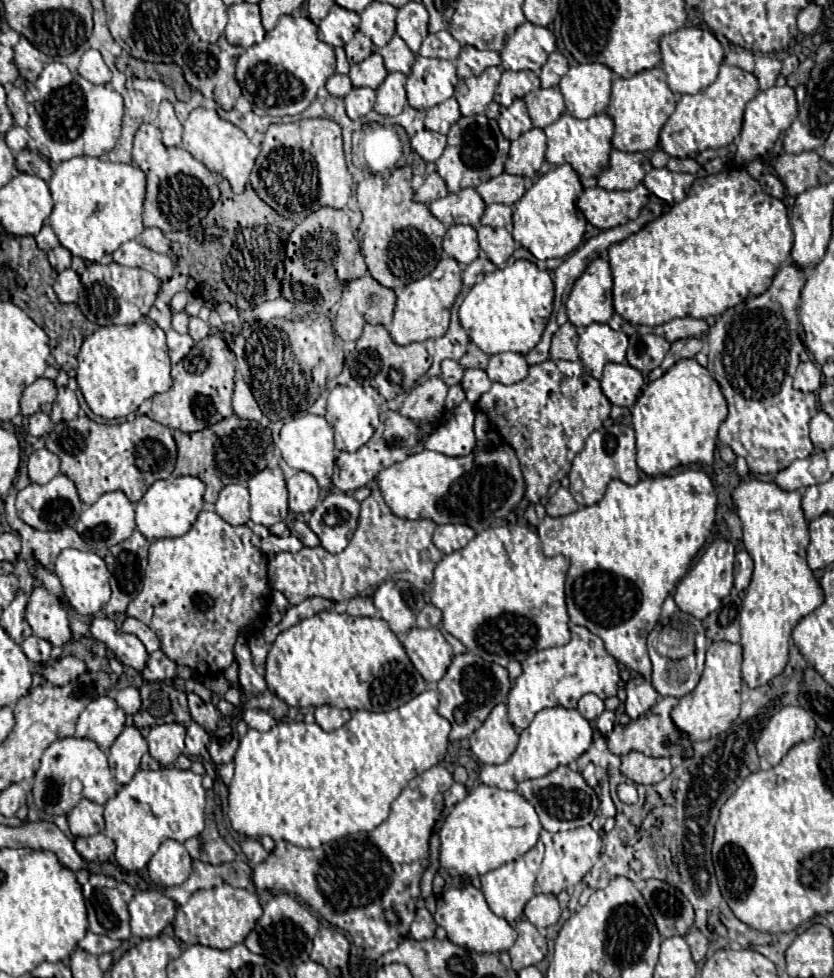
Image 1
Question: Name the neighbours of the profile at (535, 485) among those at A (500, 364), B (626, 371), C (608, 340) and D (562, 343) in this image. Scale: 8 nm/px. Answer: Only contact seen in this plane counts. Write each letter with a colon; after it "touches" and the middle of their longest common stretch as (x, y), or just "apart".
A: touches (516, 381)
B: touches (603, 393)
C: touches (587, 371)
D: touches (563, 359)

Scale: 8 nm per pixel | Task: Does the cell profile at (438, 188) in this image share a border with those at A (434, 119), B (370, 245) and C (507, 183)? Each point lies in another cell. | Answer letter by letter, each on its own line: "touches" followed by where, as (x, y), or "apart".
A: apart
B: touches (417, 201)
C: apart

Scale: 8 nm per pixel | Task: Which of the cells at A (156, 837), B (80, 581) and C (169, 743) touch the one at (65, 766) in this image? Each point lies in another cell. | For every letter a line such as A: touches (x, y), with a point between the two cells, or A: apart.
A: touches (113, 796)
B: apart
C: apart

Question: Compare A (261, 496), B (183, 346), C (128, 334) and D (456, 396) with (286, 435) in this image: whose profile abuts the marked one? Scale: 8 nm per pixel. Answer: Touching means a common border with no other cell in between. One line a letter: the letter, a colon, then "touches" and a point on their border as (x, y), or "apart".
A: touches (280, 469)
B: apart
C: apart
D: apart

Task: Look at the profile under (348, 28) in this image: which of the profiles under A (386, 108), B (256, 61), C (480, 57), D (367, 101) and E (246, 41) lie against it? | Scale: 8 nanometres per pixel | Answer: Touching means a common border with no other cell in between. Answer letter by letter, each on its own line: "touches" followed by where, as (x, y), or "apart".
A: apart
B: touches (322, 39)
C: apart
D: apart
E: apart

